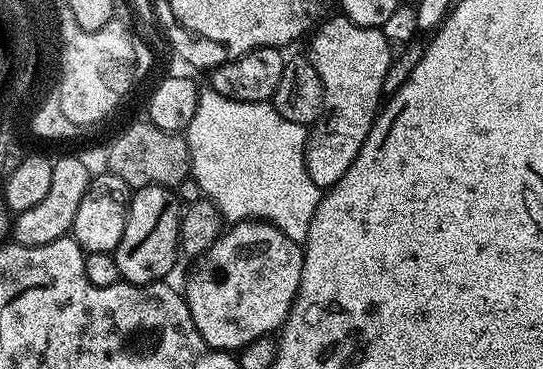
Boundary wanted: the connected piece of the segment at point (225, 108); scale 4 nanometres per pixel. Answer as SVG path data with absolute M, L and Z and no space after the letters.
M200 89L197 112L193 112L193 120L185 131L191 157L190 177L200 185L202 197L214 204L228 223L268 222L285 232L289 240L302 244L307 241L309 224L321 197L320 186L313 184L307 171L308 133L308 127L285 120L271 102L229 100L213 89Z

